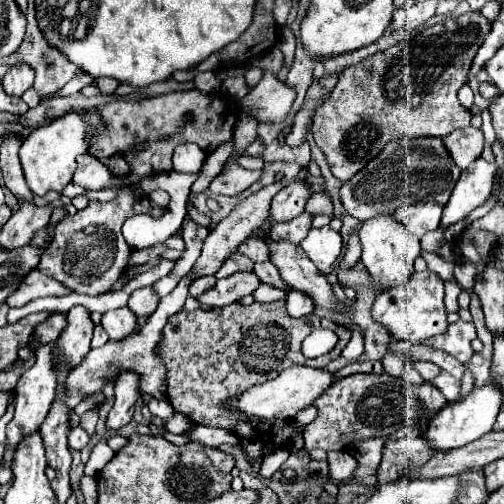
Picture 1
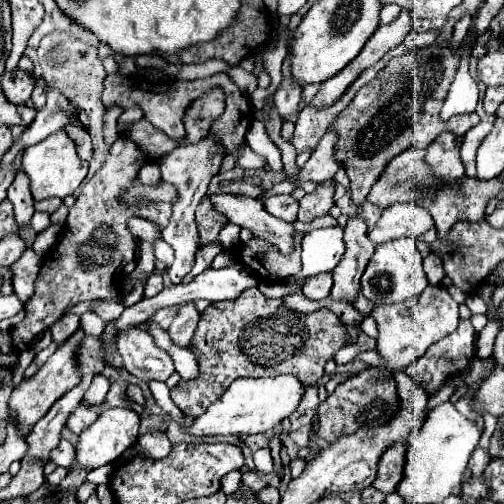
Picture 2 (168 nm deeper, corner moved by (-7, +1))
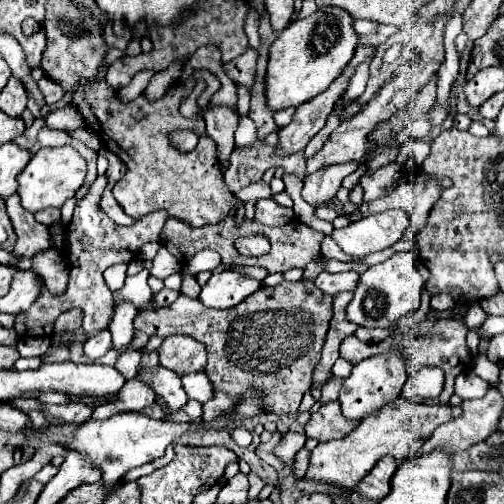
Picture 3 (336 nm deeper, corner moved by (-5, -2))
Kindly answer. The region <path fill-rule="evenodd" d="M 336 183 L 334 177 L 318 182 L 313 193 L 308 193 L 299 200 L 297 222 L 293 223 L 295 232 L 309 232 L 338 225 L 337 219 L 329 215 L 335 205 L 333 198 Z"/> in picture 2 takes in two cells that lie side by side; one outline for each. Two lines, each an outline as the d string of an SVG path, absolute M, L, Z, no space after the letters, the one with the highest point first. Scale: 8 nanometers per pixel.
M334 177L318 182L313 193L304 195L299 200L299 212L297 222L309 223L321 215L329 214L330 209L335 205L334 193L336 187Z
M321 215L321 217L315 218L315 220L309 223L301 223L295 222L293 223L295 232L309 232L316 229L321 229L325 227L333 227L338 225L338 221L336 221L335 217L327 215Z

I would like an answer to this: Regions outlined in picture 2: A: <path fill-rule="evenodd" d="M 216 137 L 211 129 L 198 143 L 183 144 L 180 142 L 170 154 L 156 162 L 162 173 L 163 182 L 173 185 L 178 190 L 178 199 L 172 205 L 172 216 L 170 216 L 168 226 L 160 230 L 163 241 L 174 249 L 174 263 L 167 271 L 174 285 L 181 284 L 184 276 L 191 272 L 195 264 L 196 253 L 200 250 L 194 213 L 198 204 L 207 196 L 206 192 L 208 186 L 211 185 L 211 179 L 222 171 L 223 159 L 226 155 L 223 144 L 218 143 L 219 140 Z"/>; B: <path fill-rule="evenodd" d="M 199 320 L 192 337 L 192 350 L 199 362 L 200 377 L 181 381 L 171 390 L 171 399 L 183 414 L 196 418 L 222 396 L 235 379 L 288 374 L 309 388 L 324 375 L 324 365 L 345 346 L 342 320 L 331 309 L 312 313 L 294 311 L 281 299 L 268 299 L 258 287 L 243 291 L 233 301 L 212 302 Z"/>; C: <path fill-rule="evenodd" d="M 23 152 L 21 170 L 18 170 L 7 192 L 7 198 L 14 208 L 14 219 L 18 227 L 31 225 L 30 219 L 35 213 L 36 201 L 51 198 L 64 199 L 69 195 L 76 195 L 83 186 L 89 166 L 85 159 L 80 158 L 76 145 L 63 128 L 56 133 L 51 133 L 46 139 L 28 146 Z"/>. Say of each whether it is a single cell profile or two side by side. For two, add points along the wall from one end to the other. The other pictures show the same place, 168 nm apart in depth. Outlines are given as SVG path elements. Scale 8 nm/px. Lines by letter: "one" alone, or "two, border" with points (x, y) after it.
A: one
B: one
C: two, border (20, 170), (27, 177), (30, 194), (34, 202)

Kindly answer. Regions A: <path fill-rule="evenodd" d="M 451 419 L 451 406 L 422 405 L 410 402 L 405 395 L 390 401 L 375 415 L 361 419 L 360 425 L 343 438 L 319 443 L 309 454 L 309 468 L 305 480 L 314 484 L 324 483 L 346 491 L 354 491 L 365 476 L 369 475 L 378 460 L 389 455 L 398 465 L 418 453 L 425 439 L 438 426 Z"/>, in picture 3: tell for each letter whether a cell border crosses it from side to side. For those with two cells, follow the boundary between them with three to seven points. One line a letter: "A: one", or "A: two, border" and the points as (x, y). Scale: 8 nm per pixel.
A: one

